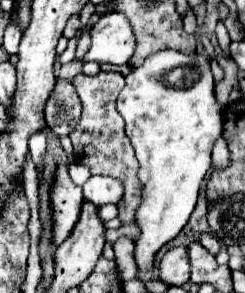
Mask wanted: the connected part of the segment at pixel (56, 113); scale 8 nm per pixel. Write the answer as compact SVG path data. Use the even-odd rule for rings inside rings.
M58 81L46 103L46 123L58 135L66 137L80 121L80 97L70 81Z

